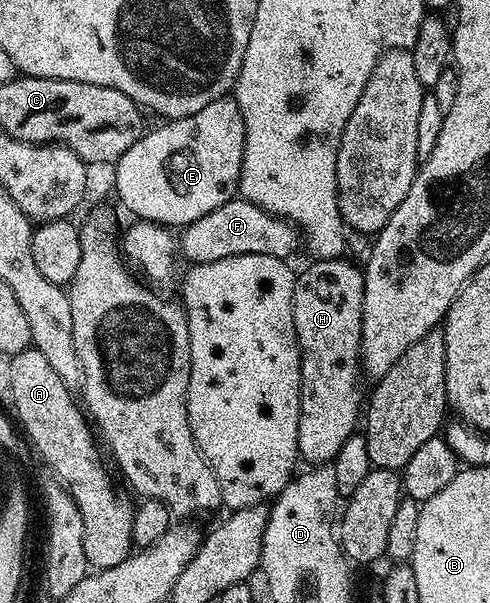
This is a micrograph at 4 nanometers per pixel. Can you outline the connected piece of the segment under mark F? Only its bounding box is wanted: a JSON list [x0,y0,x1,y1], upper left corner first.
[179,198,301,265]

